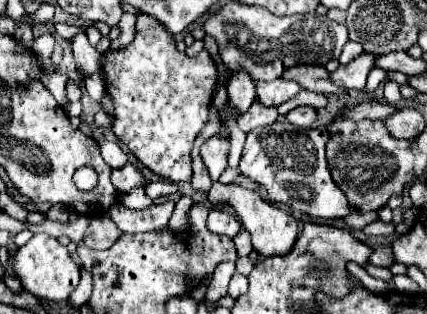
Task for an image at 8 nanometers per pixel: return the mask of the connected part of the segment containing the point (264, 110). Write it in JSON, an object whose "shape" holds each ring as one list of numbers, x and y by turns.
{"shape":[[255,101,245,113,241,113,241,115,237,117,237,125,239,125,241,131,249,133,249,131,255,129,255,127,275,123,277,117,279,117,277,107,265,107,265,105,261,105,259,101]]}

